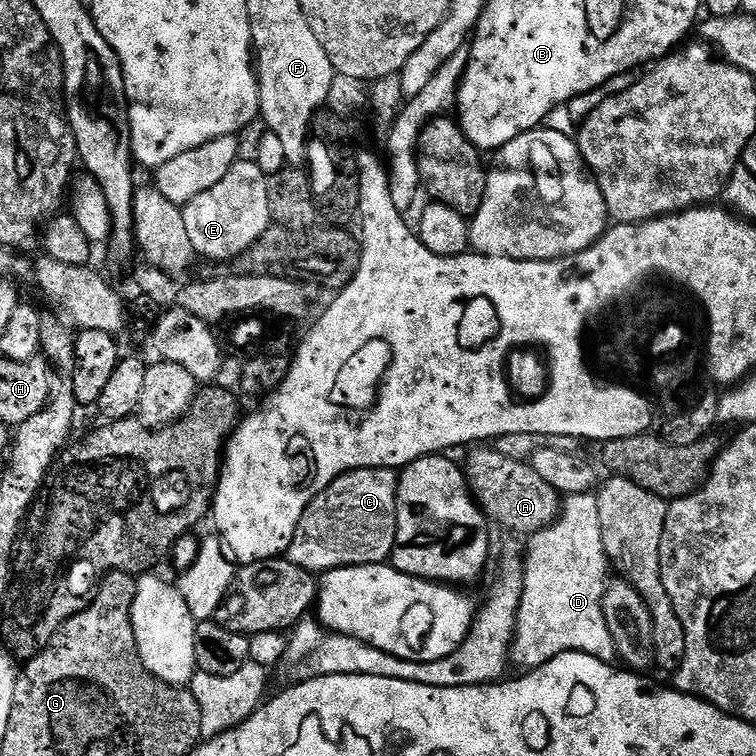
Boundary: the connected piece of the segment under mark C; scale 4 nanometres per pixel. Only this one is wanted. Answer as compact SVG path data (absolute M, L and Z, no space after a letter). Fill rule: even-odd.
M359 468L339 476L302 514L286 556L313 574L351 564L382 564L396 545L398 476L390 468Z

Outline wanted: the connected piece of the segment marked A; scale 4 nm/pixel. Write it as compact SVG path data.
M476 446L471 449L466 463L466 475L468 478L468 490L472 494L473 500L480 505L481 512L488 517L493 525L501 524L504 528L509 528L512 532L525 532L531 534L541 532L551 524L556 523L560 516L562 507L562 496L550 486L550 482L545 482L534 470L531 463L515 460L506 454L502 454L495 446Z

